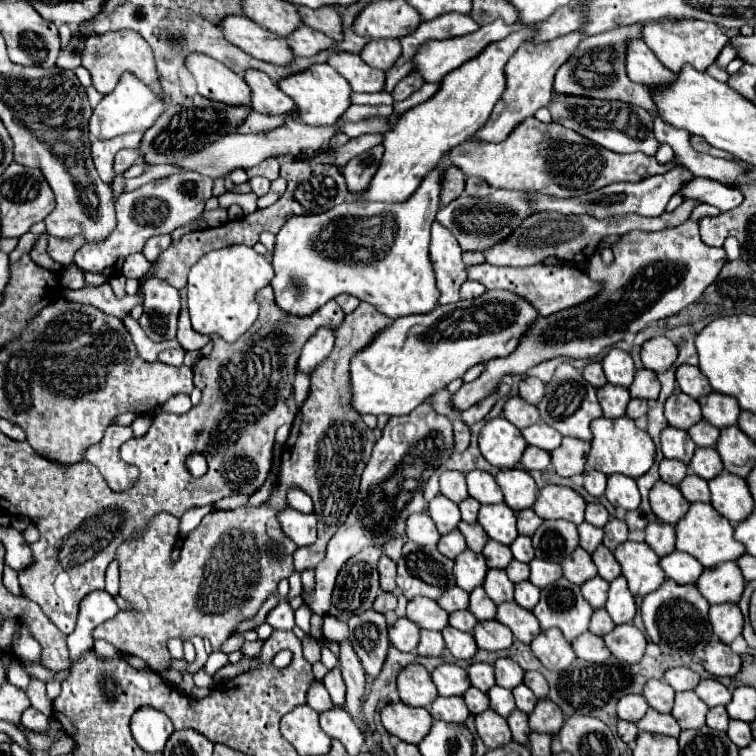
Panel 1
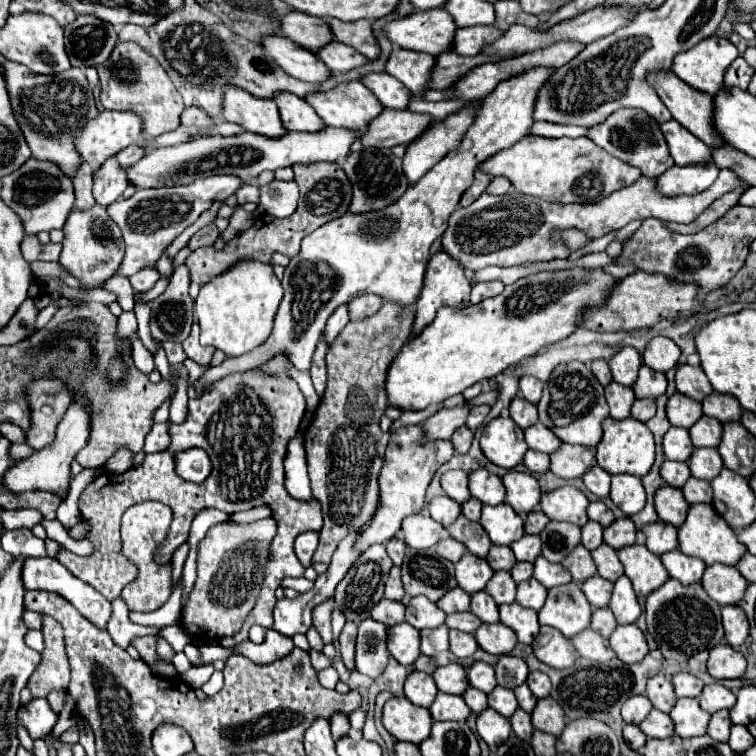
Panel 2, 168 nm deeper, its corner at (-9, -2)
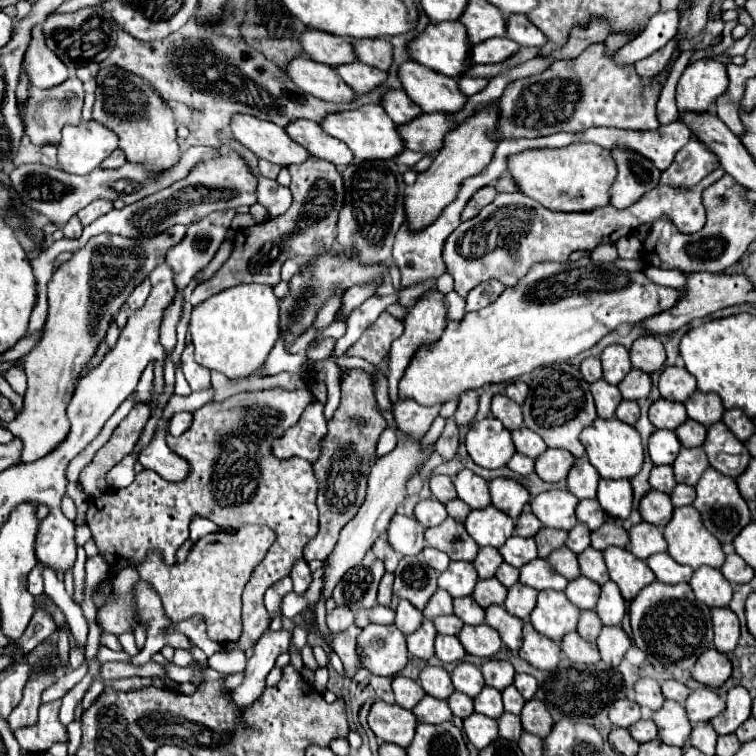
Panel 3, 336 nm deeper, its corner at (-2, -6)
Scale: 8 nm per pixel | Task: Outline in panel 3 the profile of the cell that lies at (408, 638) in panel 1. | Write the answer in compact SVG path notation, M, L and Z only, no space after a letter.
M368 625L358 637L364 667L374 675L394 677L408 663L406 637L396 625Z

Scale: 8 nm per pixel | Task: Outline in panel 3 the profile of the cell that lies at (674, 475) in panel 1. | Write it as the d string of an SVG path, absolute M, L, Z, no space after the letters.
M654 467L650 473L650 485L652 485L652 489L672 493L672 489L676 487L672 467Z

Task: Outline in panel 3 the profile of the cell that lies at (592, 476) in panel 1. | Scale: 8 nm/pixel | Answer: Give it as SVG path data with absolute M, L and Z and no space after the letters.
M580 457L568 473L568 491L574 493L578 499L596 499L598 481L598 471L590 465L586 457Z

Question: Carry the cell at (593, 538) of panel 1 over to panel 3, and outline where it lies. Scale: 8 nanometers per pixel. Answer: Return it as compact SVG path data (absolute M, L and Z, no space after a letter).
M578 523L570 533L568 533L568 541L566 547L572 549L574 553L582 553L584 549L590 547L590 529L584 523Z

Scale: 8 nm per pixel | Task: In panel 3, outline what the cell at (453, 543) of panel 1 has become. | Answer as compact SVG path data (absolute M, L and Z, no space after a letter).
M426 547L426 549L422 551L422 555L424 555L426 563L428 563L430 567L434 567L436 571L444 571L444 569L446 569L446 567L450 565L450 557L448 557L446 553L438 551L438 549L432 549L432 547Z

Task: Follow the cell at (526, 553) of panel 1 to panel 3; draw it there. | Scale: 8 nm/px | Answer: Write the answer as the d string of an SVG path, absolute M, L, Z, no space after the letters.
M512 535L500 547L500 553L502 553L504 561L508 565L514 565L514 567L522 567L524 563L528 563L528 561L532 561L532 559L538 557L534 539L524 539L524 537L518 537L518 535Z

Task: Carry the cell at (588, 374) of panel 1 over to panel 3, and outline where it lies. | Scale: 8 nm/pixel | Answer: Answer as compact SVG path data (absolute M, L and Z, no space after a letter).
M588 357L582 361L580 365L580 373L588 383L594 383L598 379L602 379L602 367L600 367L600 359L596 357Z

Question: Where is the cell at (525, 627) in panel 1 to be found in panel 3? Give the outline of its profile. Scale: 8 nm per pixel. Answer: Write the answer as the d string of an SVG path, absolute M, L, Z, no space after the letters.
M488 607L486 609L486 623L500 633L502 641L510 649L520 649L522 629L524 629L524 621L522 619L512 617L504 607Z

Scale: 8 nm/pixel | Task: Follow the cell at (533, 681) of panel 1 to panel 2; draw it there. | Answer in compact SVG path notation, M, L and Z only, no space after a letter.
M531 671L525 683L527 683L529 689L533 691L533 695L539 697L539 699L541 699L541 697L547 697L549 691L551 691L551 681L549 681L549 677L547 677L545 673L541 673L541 671Z

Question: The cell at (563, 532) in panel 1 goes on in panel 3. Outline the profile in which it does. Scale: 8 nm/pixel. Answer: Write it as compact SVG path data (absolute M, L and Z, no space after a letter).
M542 527L536 535L534 535L534 541L538 545L538 557L546 559L554 549L560 549L568 539L568 533L562 531L562 529L548 529L548 527Z

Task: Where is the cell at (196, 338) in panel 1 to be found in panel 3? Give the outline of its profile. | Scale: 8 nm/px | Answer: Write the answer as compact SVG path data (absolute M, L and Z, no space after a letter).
M188 343L182 353L182 371L184 371L186 381L190 383L192 391L202 391L202 389L210 387L210 371L196 363L192 343Z

